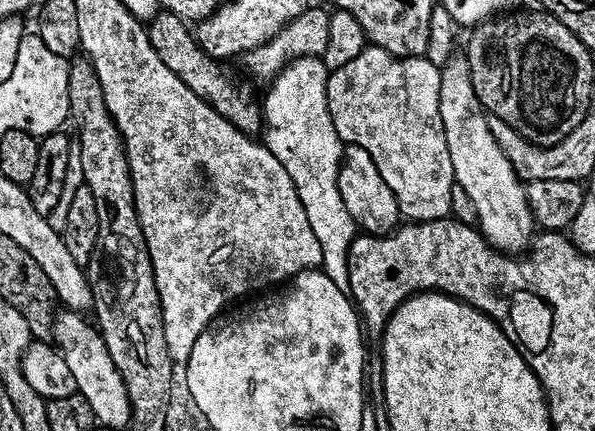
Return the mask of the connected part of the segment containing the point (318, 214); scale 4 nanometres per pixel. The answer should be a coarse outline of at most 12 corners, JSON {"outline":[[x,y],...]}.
{"outline":[[320,57],[262,97],[262,141],[286,167],[347,290],[356,220],[338,195],[345,146]]}

